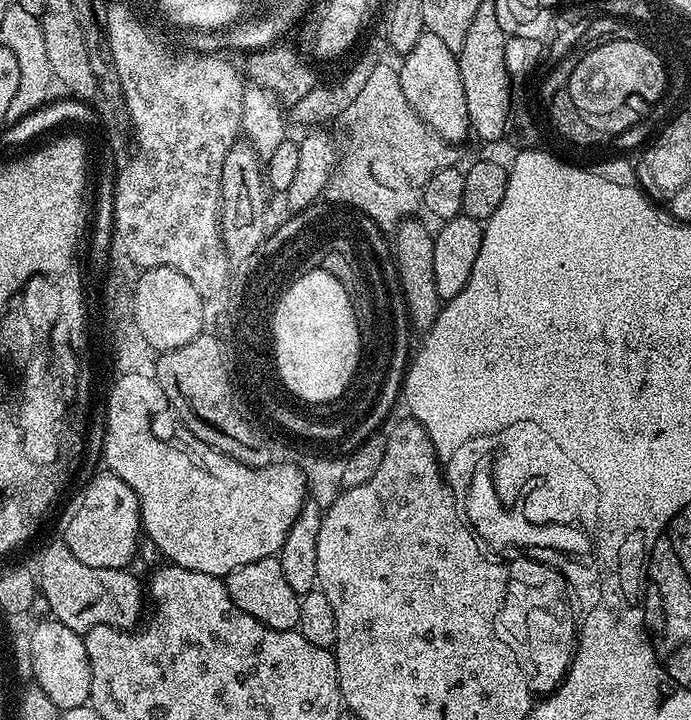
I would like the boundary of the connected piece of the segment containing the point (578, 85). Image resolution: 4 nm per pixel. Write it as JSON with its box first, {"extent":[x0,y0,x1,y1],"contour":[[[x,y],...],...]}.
{"extent":[566,39,663,116],"contour":[[[610,39],[605,40],[604,44],[596,49],[590,50],[578,66],[574,66],[573,73],[568,79],[566,91],[570,94],[570,98],[574,98],[574,106],[578,106],[578,110],[588,116],[592,114],[614,114],[625,107],[627,98],[630,95],[640,96],[644,102],[650,100],[660,100],[663,97],[661,84],[663,80],[663,70],[660,69],[660,62],[656,60],[656,56],[652,55],[647,48],[641,48],[638,44],[629,44],[627,40]]]}

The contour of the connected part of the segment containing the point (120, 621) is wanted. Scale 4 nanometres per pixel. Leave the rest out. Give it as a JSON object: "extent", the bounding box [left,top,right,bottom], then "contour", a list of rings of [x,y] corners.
{"extent":[38,538,146,634],"contour":[[[56,538],[53,544],[46,545],[40,556],[38,592],[45,595],[50,602],[51,615],[55,619],[61,620],[66,626],[70,626],[70,630],[81,634],[94,626],[135,629],[146,612],[146,588],[142,580],[140,584],[132,570],[86,566],[86,562],[78,562],[78,558],[70,554],[60,538]]]}

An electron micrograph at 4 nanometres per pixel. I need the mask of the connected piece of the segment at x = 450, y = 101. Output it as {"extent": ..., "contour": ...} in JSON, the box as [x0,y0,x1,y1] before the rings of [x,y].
{"extent":[398,31,470,142],"contour":[[[425,31],[422,38],[399,61],[398,71],[402,82],[402,94],[406,94],[406,102],[426,122],[434,134],[449,142],[461,142],[470,136],[468,127],[468,111],[466,110],[466,90],[462,90],[462,74],[457,53],[442,42],[435,31]]]}

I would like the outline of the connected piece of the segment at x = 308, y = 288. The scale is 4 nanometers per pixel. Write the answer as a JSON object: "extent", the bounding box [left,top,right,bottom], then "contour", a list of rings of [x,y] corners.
{"extent":[274,270,362,400],"contour":[[[323,270],[298,281],[296,288],[282,297],[280,312],[276,312],[274,346],[280,352],[284,380],[288,380],[296,392],[311,400],[335,396],[348,380],[352,366],[359,364],[362,351],[352,299],[342,282]]]}

